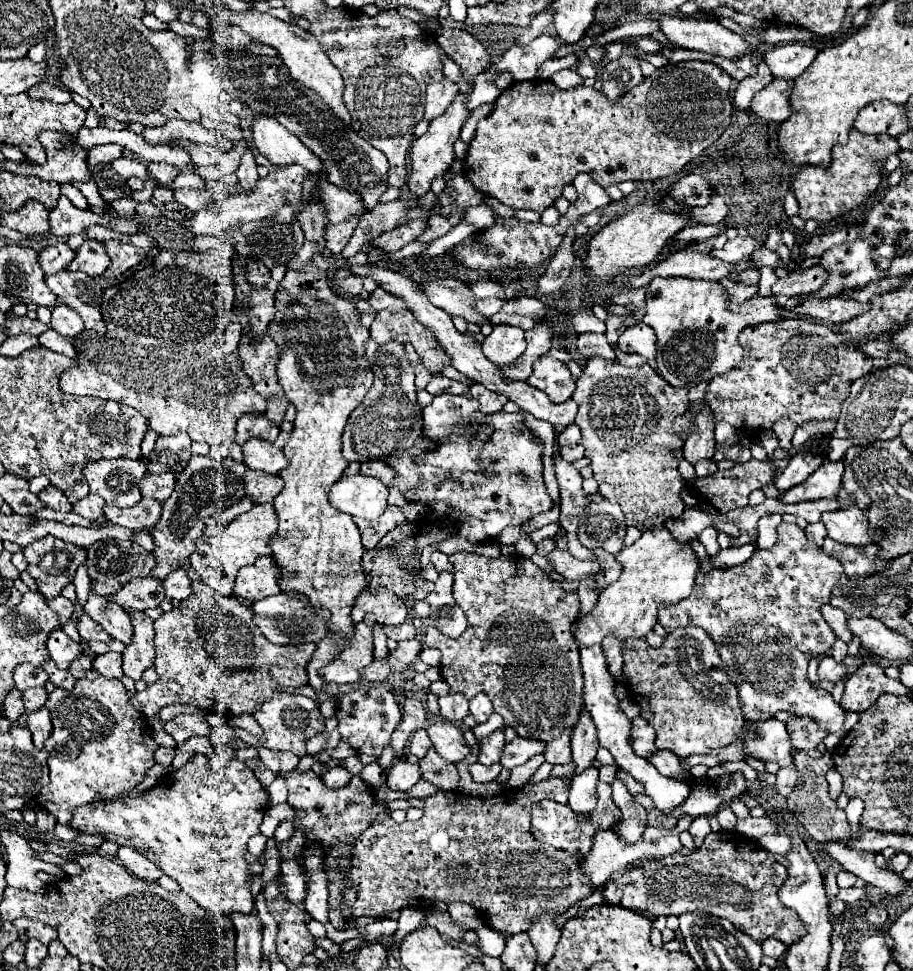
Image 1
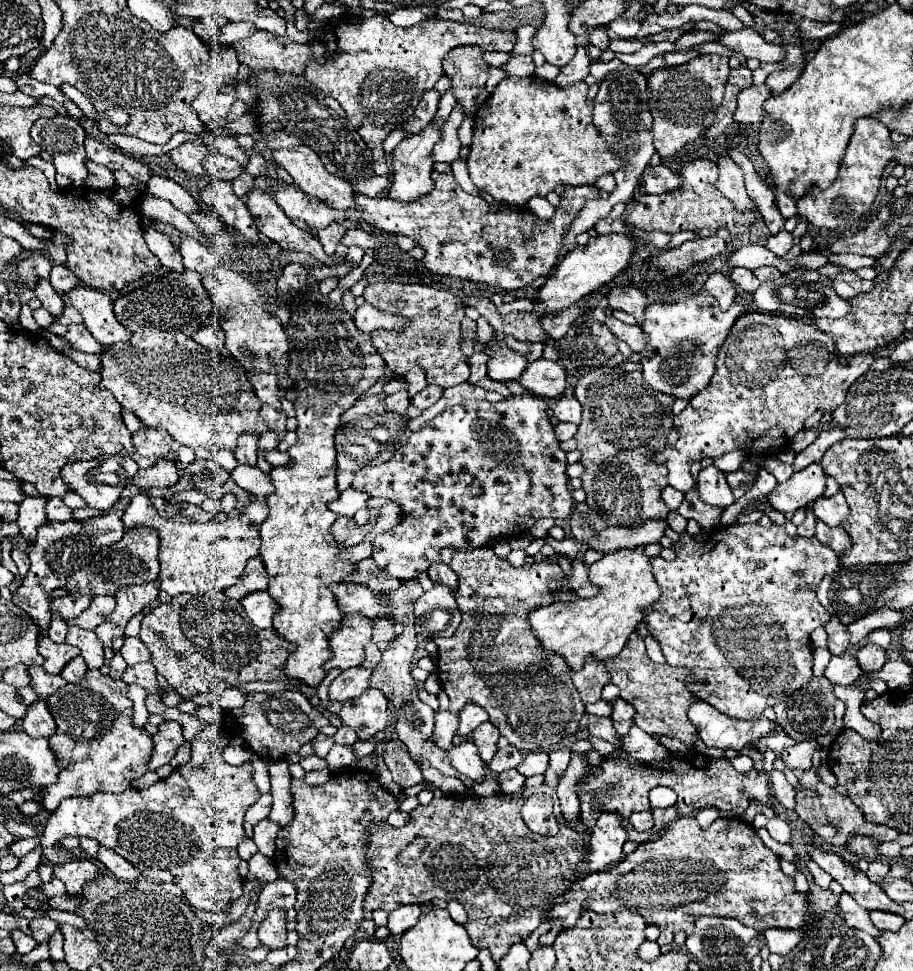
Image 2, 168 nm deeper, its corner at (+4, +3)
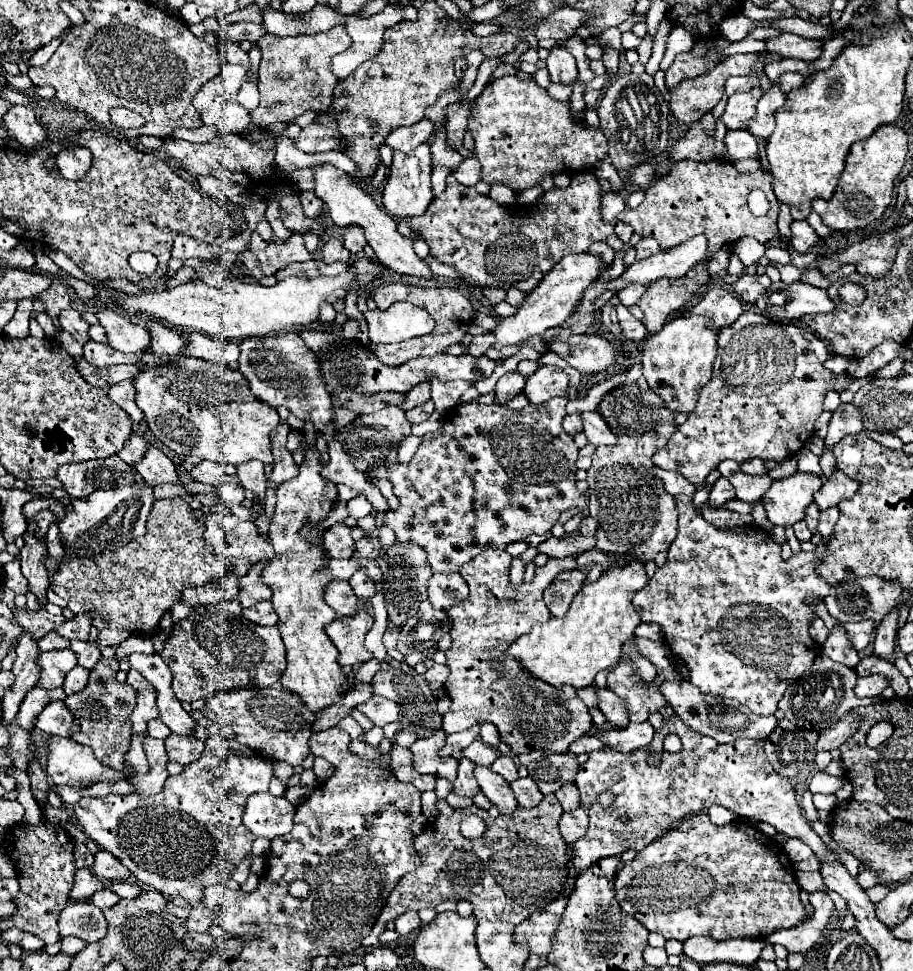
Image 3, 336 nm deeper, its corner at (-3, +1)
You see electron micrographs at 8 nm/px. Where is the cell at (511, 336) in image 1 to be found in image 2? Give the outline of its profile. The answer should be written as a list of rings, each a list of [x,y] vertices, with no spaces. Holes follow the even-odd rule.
[[[493,339],[489,341],[489,347],[495,351],[495,355],[489,357],[489,363],[487,363],[489,377],[493,381],[501,381],[501,383],[505,383],[507,379],[519,379],[527,367],[527,359],[515,351],[495,343]]]

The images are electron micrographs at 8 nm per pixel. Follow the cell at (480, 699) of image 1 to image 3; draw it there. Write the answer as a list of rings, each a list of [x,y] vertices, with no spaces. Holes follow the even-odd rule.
[[[472,725],[470,729],[462,731],[462,733],[452,733],[446,737],[446,745],[442,747],[440,755],[452,755],[452,757],[458,757],[460,755],[460,749],[468,747],[474,739],[478,739],[478,733],[480,733],[480,725]]]

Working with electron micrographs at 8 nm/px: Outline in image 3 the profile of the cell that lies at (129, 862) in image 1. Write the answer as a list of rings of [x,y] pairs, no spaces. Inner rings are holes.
[[[98,851],[94,855],[94,867],[92,871],[100,877],[100,879],[106,879],[106,881],[128,881],[128,877],[132,875],[130,869],[120,863],[112,853],[108,851]]]

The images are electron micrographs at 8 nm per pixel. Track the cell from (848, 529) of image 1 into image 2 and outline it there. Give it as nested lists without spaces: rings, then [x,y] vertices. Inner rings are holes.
[[[837,491],[833,497],[819,497],[813,503],[813,513],[815,513],[817,519],[835,527],[835,525],[841,525],[847,519],[849,507],[847,507],[847,501],[845,501],[843,493]]]

